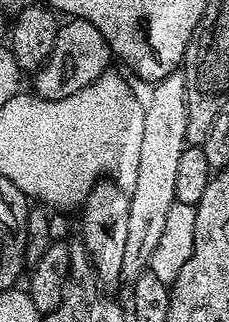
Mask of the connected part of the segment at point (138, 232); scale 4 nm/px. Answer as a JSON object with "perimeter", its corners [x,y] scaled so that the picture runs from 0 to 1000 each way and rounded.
{"perimeter":[[[773,214],[690,252],[664,273],[659,298],[638,307],[620,463],[607,466],[603,559],[590,587],[563,602],[563,686],[555,742],[537,786],[537,839],[528,882],[572,888],[607,851],[646,835],[659,789],[677,789],[677,761],[729,686],[729,658],[769,627],[769,531],[795,472],[821,450],[817,410],[817,304],[812,230]]]}

